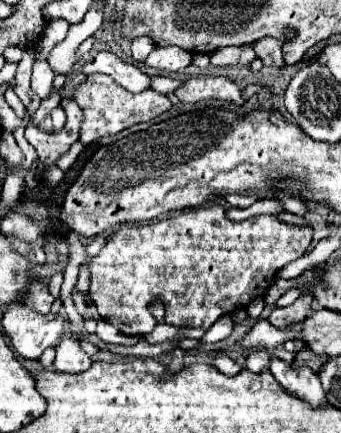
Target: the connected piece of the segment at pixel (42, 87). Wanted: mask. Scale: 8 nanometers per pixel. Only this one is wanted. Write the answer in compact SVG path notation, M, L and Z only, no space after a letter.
M35 61L31 75L31 89L43 99L53 91L53 71L47 61Z

